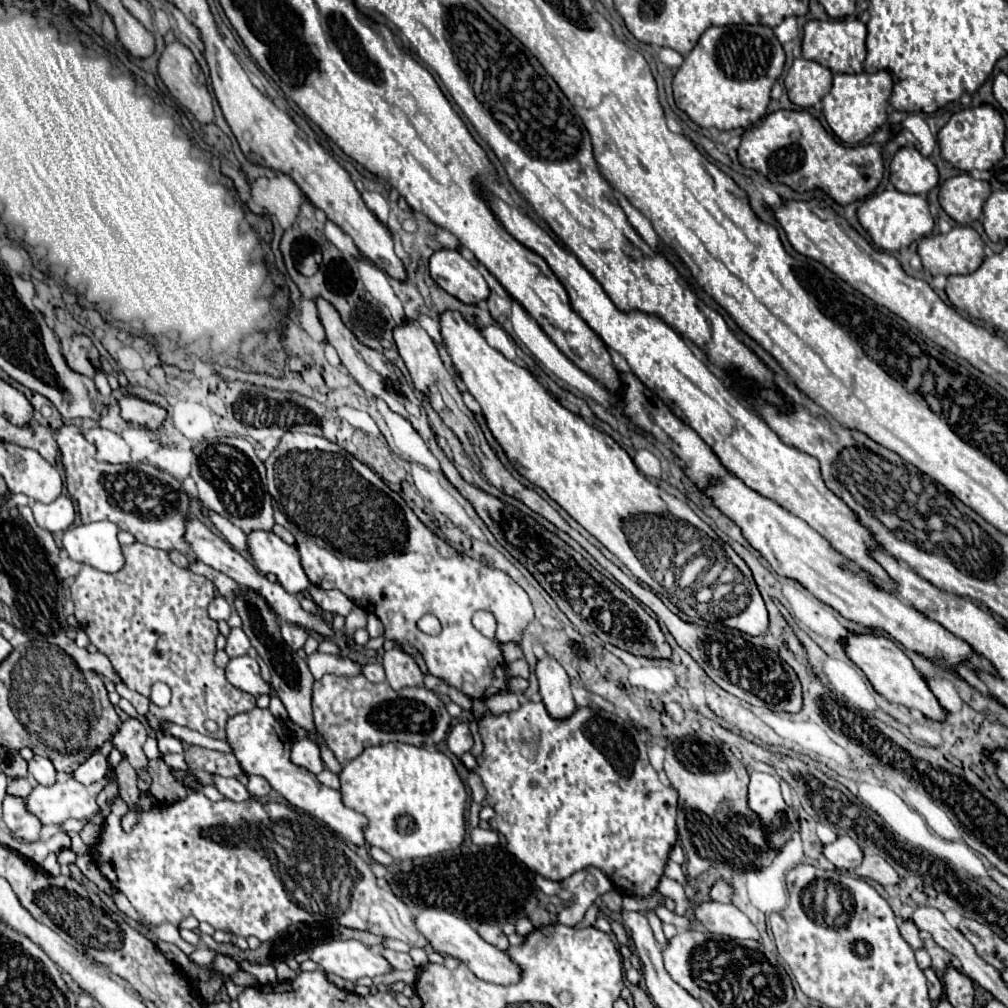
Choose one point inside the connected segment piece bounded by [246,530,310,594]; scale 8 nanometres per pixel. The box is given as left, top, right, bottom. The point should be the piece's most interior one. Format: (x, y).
(271, 555)

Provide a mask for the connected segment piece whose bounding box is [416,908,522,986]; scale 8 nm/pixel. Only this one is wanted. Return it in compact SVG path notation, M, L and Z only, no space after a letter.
M426 908L416 916L416 926L428 938L428 942L432 944L432 948L436 952L450 954L450 956L458 958L480 980L490 982L490 984L500 984L500 986L510 986L510 984L522 980L522 970L518 970L518 966L514 966L514 960L504 950L498 950L494 944L486 942L464 918L458 918L446 910Z

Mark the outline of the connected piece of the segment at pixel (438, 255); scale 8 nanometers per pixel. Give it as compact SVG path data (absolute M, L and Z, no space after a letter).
M458 250L434 252L430 258L430 274L440 288L464 304L478 304L490 296L484 276Z

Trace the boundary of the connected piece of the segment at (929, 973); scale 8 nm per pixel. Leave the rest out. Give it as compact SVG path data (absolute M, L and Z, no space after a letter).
M926 968L926 970L924 970L924 974L926 974L926 980L928 980L930 1000L938 1002L938 1000L942 998L942 982L940 982L940 978L936 976L936 972L934 972L932 968Z

